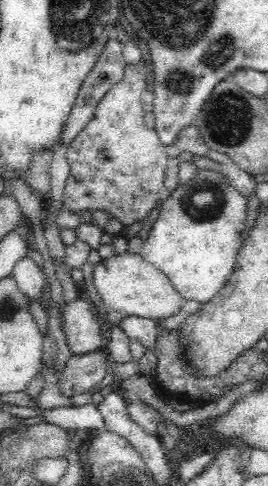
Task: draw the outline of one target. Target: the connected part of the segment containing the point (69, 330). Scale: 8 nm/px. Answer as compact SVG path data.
M83 296L68 302L65 307L66 322L63 332L67 346L73 353L87 353L102 347L102 324L92 310L92 303Z

